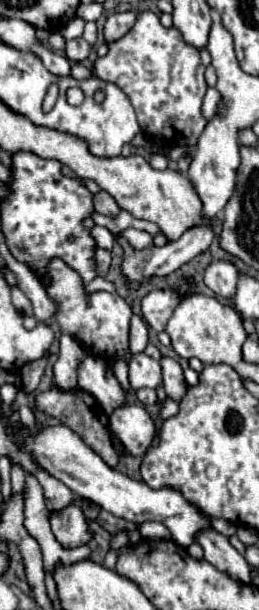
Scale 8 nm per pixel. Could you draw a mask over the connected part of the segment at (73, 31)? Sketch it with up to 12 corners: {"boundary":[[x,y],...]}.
{"boundary":[[75,17],[62,29],[64,39],[82,37],[85,21]]}

